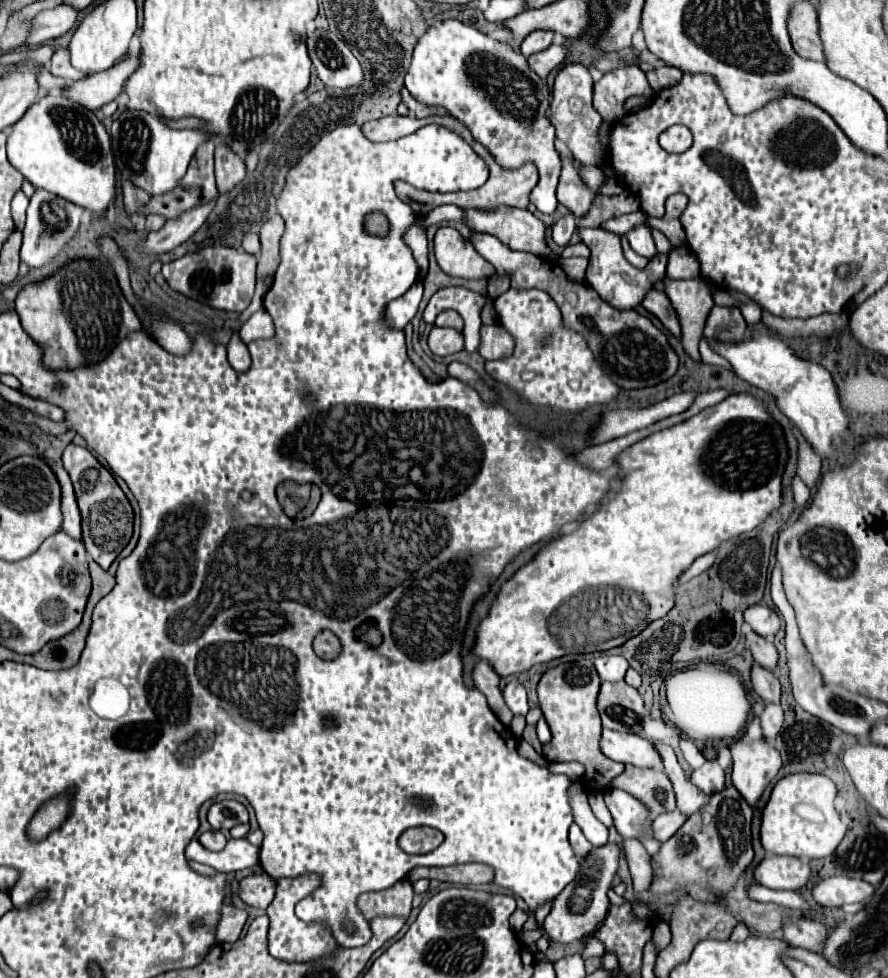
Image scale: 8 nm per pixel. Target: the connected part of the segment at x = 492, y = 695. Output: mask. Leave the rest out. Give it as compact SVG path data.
M478 660L474 664L472 670L472 682L474 686L486 696L488 706L498 714L498 718L502 720L502 724L510 724L512 720L512 712L506 708L504 700L502 700L502 692L500 692L500 678L494 670L490 670L490 664L484 660Z

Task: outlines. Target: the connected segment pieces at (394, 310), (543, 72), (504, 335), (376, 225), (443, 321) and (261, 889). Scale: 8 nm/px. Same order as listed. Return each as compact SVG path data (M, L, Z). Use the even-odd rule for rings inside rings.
M418 280L402 298L396 298L396 300L390 300L386 304L386 310L384 310L384 320L390 328L398 328L398 330L404 330L404 324L408 324L416 310L418 310L418 304L422 300L422 282Z
M552 44L550 48L534 54L528 58L528 66L540 76L546 78L550 70L554 70L566 58L566 48L562 44Z
M498 324L482 325L479 353L485 360L498 360L514 352L514 338Z
M370 214L370 218L366 218L366 230L370 230L370 234L384 234L386 218L382 218L380 214Z
M444 310L444 312L440 312L438 318L436 318L436 326L450 326L450 328L462 332L464 322L462 322L462 316L460 316L458 312L454 312L454 310Z
M266 872L260 874L250 874L240 880L238 886L238 896L244 904L252 908L268 908L276 892L276 880L270 878Z

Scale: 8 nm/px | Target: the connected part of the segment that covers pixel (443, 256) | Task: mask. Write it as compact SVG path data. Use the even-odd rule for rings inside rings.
M440 228L434 236L434 256L438 266L456 278L466 280L482 280L496 274L494 266L490 266L482 256L476 254L472 244L464 240L454 228Z

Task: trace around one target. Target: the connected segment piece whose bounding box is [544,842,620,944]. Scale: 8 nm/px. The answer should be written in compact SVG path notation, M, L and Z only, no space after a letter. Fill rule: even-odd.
M612 842L592 848L590 858L580 858L580 872L558 898L554 898L550 914L544 920L544 932L554 940L554 942L574 942L578 938L584 938L588 932L594 932L598 922L604 920L606 910L608 910L608 890L612 888L614 874L618 870L618 858L620 858L620 848Z

